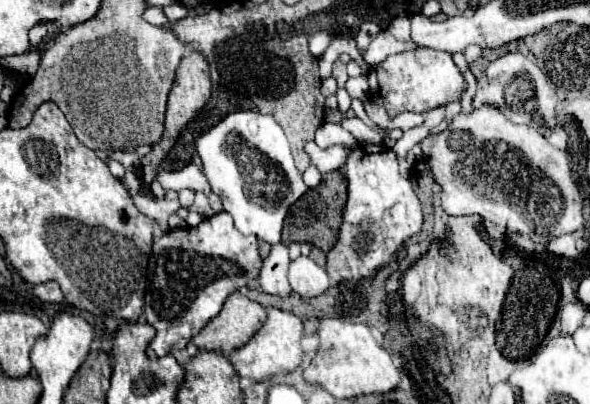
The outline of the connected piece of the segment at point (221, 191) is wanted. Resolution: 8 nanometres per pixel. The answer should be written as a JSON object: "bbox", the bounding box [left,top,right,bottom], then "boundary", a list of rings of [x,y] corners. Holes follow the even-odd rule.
{"bbox":[195,110,307,244],"boundary":[[[251,110],[231,112],[215,128],[205,132],[197,140],[195,150],[203,160],[205,176],[211,184],[211,190],[221,198],[225,212],[233,216],[235,228],[241,234],[253,232],[255,236],[259,236],[269,244],[279,244],[285,214],[289,206],[307,192],[307,186],[295,168],[287,138],[281,126],[275,122],[275,118]],[[243,146],[251,148],[265,160],[251,160],[249,156],[245,158]],[[269,162],[271,162],[271,186],[257,186],[259,182],[269,178],[267,174]],[[251,216],[255,216],[253,224]]]}

